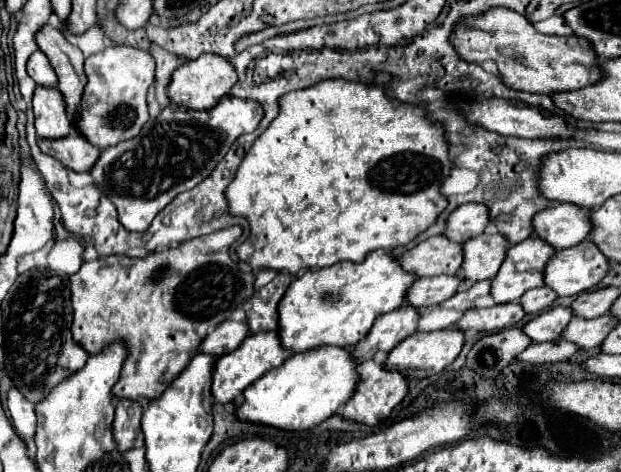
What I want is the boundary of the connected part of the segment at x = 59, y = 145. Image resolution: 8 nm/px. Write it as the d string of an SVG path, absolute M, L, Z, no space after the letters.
M71 133L59 141L39 139L39 147L43 153L55 157L63 167L71 171L91 171L91 165L95 165L95 159L99 159L101 153L77 133Z

